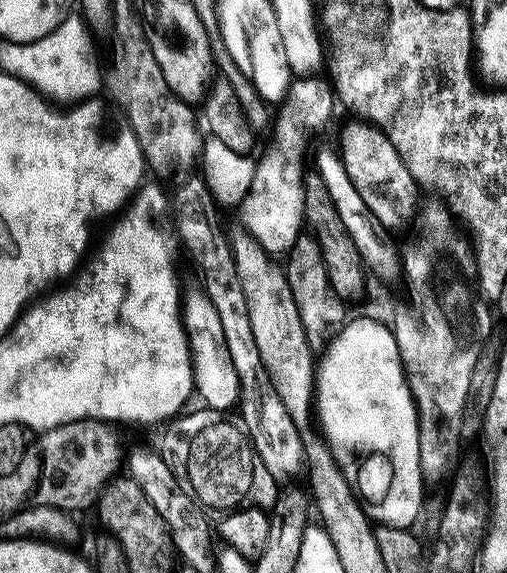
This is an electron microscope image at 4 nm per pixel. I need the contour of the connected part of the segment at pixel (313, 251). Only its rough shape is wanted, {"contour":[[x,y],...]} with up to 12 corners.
{"contour":[[302,236],[283,269],[309,347],[324,351],[347,321],[321,249]]}

